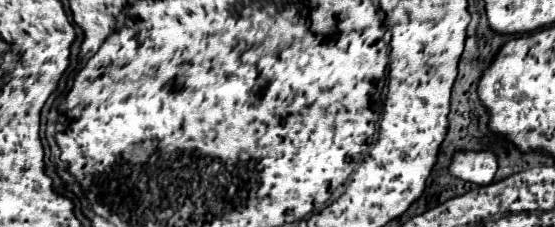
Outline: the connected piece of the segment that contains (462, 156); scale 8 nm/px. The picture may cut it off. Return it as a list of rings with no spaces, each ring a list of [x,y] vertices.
[[[458,150],[454,152],[448,170],[454,178],[482,186],[492,182],[498,170],[498,162],[492,150]]]

